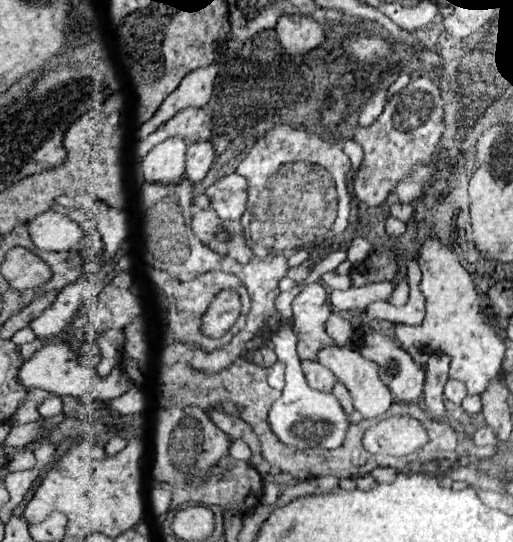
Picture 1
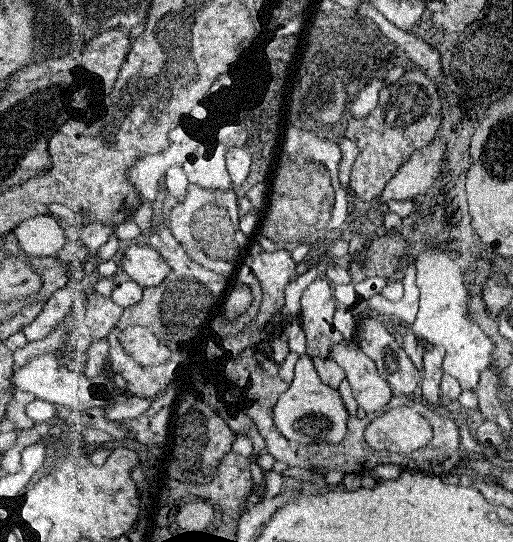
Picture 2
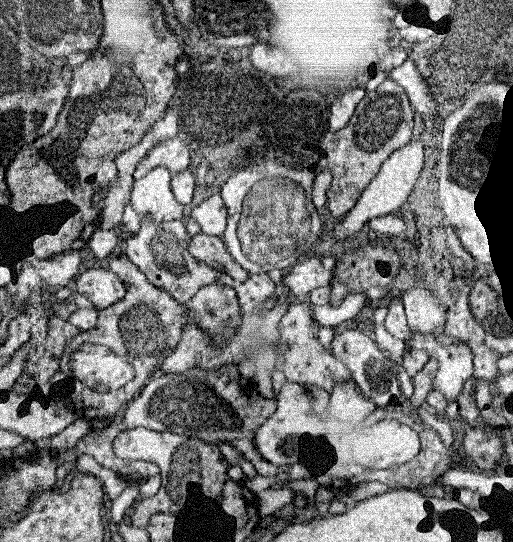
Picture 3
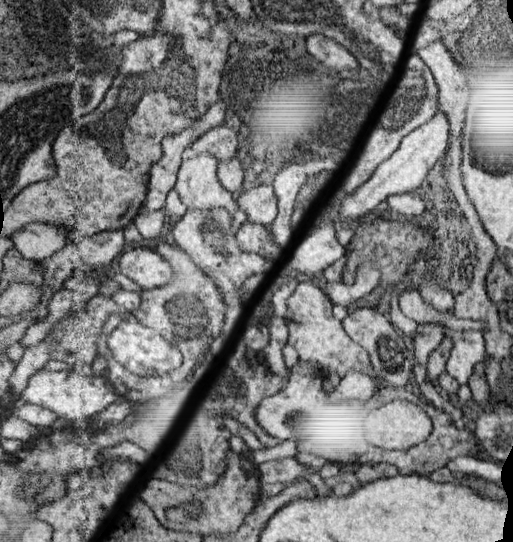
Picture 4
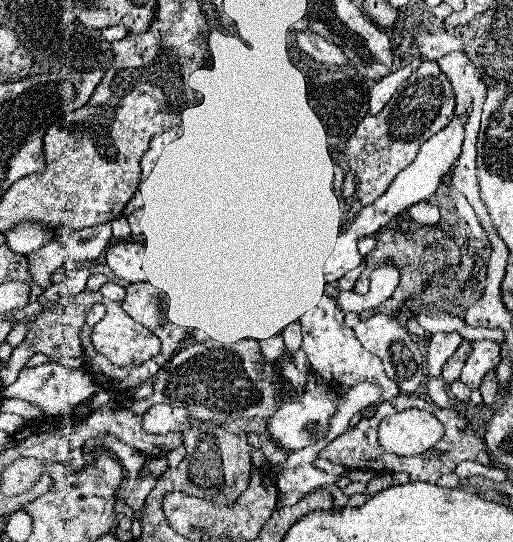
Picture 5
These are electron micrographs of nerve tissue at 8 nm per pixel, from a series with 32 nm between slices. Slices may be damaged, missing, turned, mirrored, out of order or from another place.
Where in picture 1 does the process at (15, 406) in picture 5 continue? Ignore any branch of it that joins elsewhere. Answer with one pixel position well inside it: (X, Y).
(52, 406)

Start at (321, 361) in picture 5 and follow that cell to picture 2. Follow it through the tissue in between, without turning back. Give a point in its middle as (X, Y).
(317, 302)

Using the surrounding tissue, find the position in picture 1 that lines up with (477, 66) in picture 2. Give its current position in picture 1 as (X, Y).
(484, 70)

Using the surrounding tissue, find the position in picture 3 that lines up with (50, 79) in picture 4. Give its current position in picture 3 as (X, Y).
(2, 106)

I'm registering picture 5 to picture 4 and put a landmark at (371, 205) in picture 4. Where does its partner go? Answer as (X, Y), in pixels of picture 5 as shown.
(390, 215)

